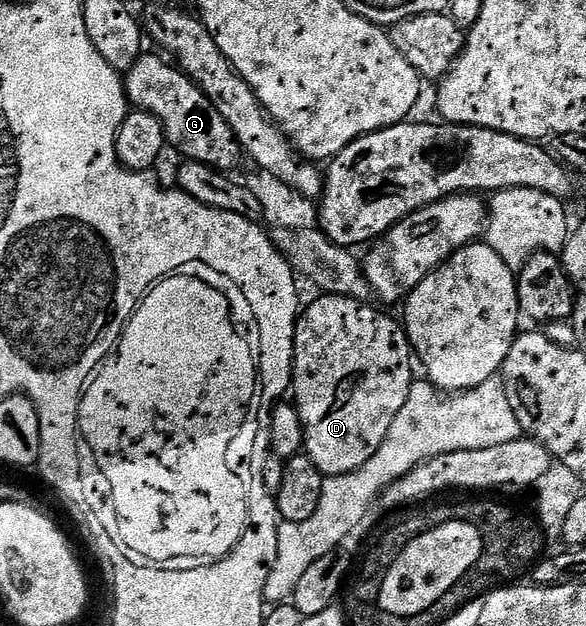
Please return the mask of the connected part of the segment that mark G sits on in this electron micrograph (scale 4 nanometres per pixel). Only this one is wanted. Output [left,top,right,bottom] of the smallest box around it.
[123,53,242,172]

